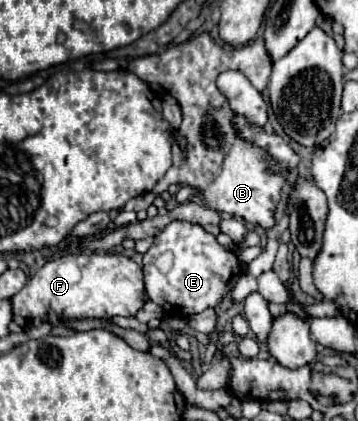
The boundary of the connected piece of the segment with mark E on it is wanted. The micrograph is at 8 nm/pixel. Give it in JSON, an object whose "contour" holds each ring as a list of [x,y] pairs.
{"contour":[[[186,221],[170,223],[160,235],[156,235],[152,247],[144,255],[144,283],[150,295],[150,301],[160,305],[168,317],[190,317],[208,307],[216,307],[222,297],[230,293],[230,279],[234,271],[242,271],[240,261],[234,251],[222,247],[214,235],[206,233],[200,225],[192,225]]]}

